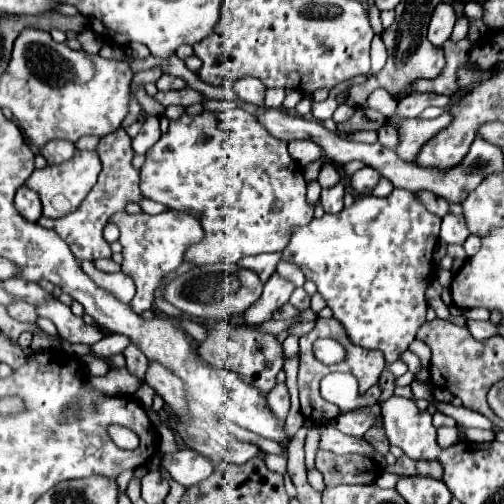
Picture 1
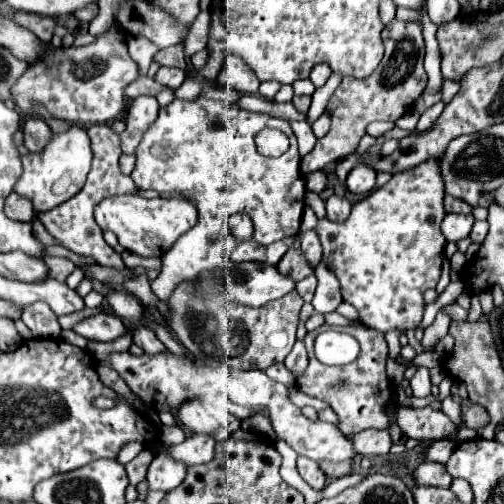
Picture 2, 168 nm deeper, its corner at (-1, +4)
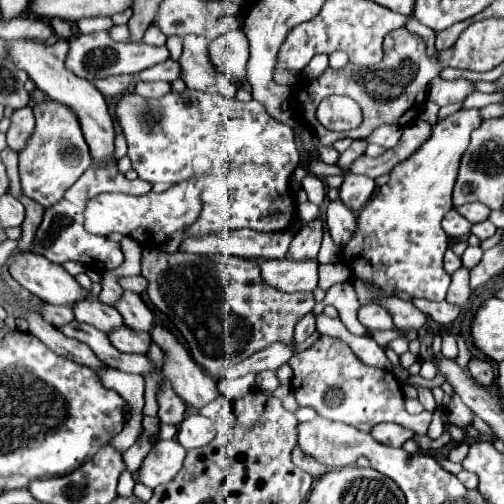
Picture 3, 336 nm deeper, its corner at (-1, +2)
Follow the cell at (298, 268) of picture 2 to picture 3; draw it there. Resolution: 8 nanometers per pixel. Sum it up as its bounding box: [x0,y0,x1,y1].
[289,220,323,260]

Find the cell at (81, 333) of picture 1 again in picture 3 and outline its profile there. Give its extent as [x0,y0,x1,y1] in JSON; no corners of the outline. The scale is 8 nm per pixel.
[109,326,151,354]

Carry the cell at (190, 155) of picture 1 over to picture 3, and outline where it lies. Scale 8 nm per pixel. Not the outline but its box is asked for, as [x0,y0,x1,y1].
[117,90,299,240]

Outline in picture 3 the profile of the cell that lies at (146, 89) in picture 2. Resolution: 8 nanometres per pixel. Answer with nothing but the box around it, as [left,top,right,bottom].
[95,76,139,96]

